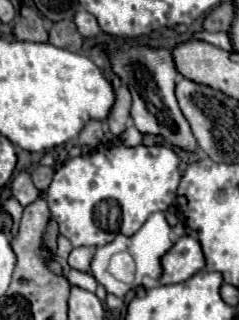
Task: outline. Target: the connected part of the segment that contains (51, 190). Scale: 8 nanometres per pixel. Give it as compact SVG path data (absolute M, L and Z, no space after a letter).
M119 142L107 146L101 144L93 154L69 158L55 170L53 182L47 188L47 204L51 208L53 220L59 224L59 232L71 240L73 246L103 246L111 242L117 232L125 236L133 236L137 228L149 218L153 212L165 212L173 206L177 196L177 186L181 180L179 156L171 146L155 144L155 146L123 146Z

